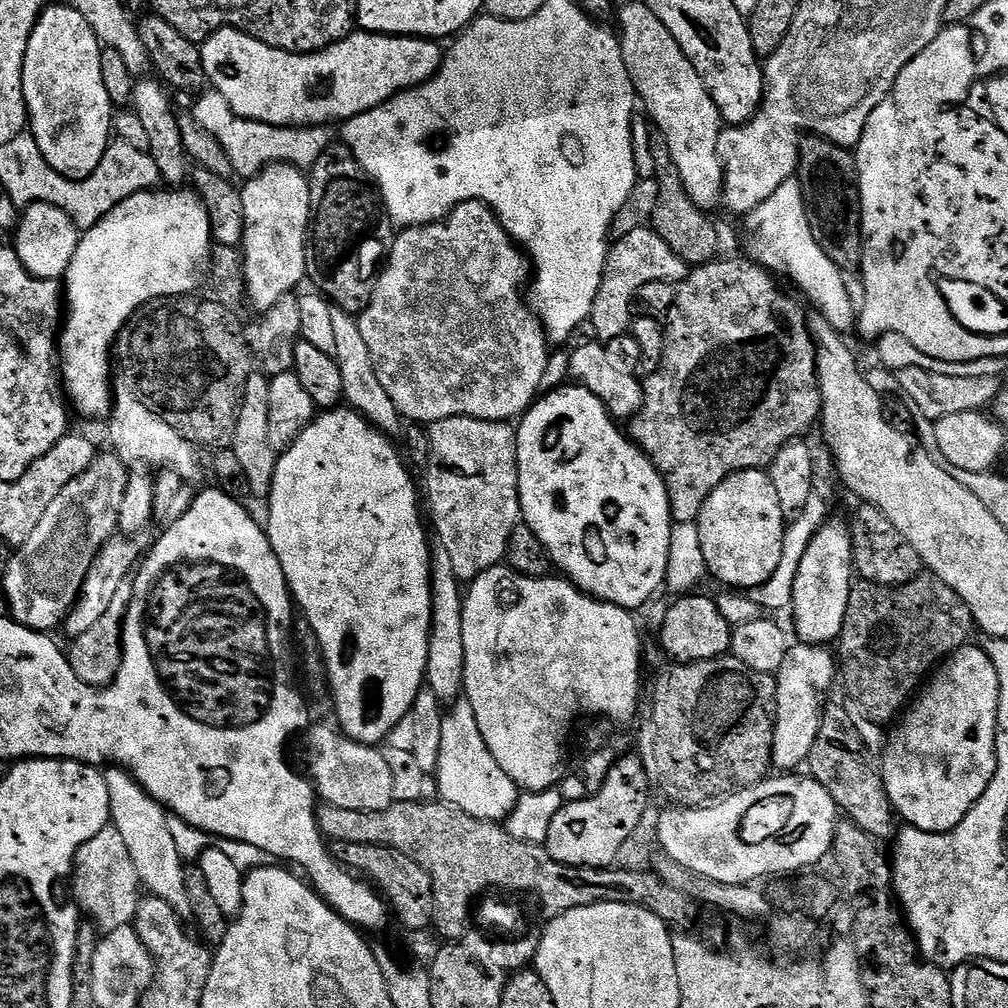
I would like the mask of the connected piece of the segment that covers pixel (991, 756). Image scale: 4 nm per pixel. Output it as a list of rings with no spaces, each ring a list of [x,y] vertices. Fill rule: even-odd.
[[[976,648],[959,652],[945,659],[931,673],[910,707],[899,717],[897,728],[889,734],[888,745],[884,748],[882,767],[887,799],[899,819],[900,816],[904,819],[905,825],[921,832],[949,832],[959,826],[962,818],[966,818],[969,810],[984,797],[992,780],[996,779],[996,719],[1001,669],[996,668],[986,653]]]

